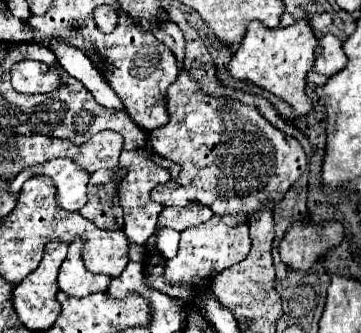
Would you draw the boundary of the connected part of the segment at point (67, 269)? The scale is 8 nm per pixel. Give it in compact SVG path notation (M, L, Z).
M77 239L69 245L67 259L63 261L59 275L57 275L57 285L69 297L85 297L85 295L93 295L93 293L105 293L109 289L111 279L89 273L85 269L83 259L81 259L81 243L83 241Z

